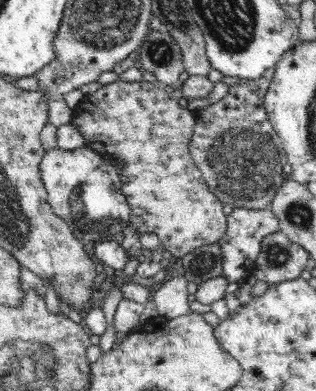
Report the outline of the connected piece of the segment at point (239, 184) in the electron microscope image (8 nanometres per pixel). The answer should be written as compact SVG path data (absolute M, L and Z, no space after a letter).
M264 78L247 80L243 84L230 85L228 94L204 110L194 112L196 120L189 139L189 152L202 172L208 190L226 207L264 209L270 208L273 197L286 183L288 176L282 172L285 156L280 139L274 131L263 107L269 81Z

